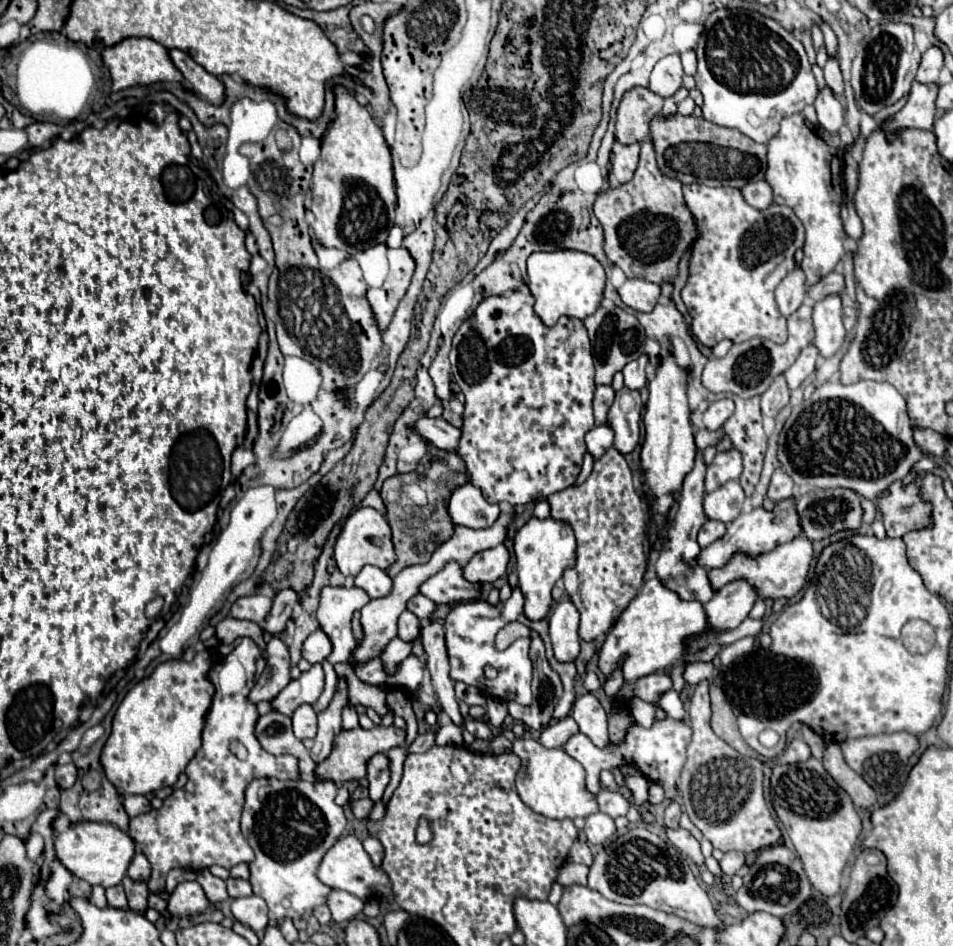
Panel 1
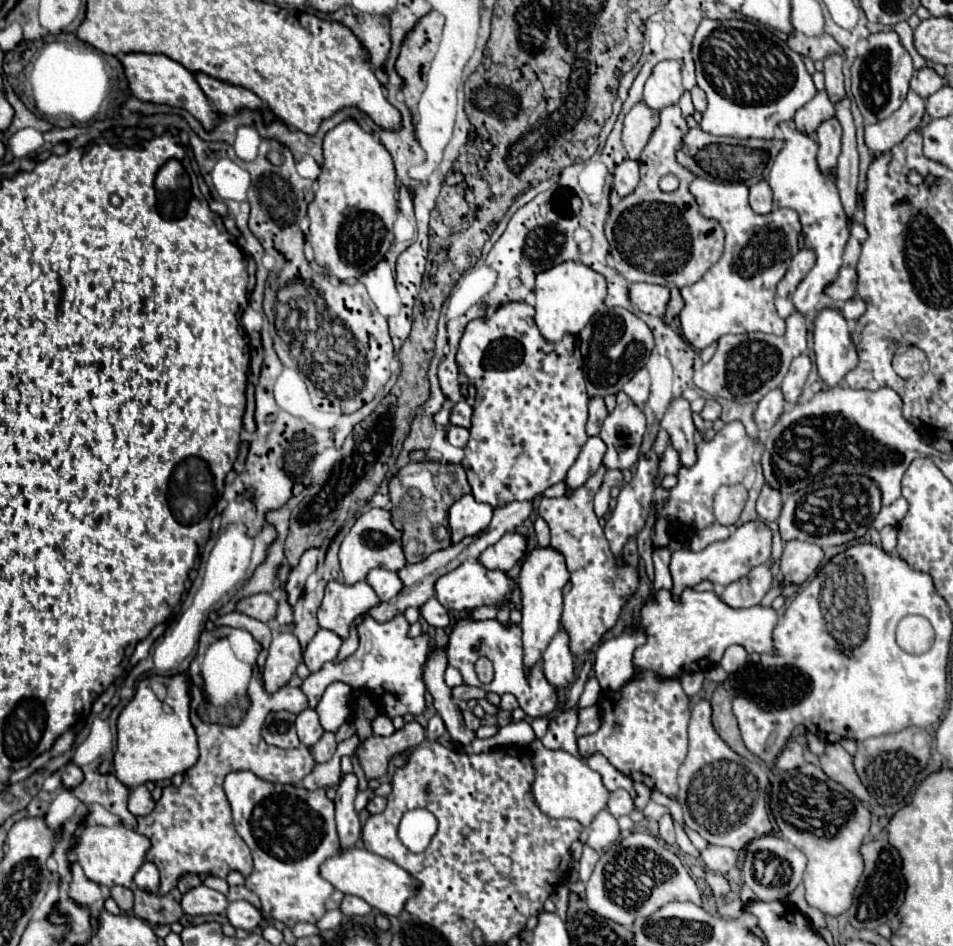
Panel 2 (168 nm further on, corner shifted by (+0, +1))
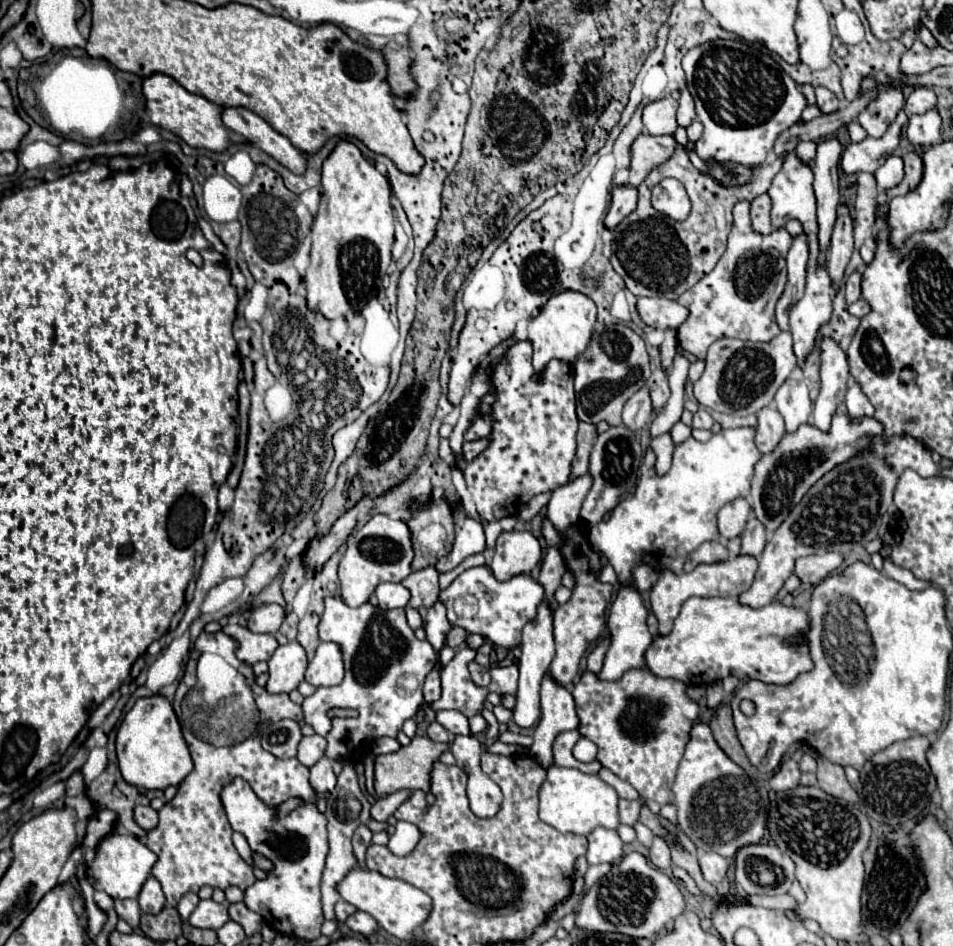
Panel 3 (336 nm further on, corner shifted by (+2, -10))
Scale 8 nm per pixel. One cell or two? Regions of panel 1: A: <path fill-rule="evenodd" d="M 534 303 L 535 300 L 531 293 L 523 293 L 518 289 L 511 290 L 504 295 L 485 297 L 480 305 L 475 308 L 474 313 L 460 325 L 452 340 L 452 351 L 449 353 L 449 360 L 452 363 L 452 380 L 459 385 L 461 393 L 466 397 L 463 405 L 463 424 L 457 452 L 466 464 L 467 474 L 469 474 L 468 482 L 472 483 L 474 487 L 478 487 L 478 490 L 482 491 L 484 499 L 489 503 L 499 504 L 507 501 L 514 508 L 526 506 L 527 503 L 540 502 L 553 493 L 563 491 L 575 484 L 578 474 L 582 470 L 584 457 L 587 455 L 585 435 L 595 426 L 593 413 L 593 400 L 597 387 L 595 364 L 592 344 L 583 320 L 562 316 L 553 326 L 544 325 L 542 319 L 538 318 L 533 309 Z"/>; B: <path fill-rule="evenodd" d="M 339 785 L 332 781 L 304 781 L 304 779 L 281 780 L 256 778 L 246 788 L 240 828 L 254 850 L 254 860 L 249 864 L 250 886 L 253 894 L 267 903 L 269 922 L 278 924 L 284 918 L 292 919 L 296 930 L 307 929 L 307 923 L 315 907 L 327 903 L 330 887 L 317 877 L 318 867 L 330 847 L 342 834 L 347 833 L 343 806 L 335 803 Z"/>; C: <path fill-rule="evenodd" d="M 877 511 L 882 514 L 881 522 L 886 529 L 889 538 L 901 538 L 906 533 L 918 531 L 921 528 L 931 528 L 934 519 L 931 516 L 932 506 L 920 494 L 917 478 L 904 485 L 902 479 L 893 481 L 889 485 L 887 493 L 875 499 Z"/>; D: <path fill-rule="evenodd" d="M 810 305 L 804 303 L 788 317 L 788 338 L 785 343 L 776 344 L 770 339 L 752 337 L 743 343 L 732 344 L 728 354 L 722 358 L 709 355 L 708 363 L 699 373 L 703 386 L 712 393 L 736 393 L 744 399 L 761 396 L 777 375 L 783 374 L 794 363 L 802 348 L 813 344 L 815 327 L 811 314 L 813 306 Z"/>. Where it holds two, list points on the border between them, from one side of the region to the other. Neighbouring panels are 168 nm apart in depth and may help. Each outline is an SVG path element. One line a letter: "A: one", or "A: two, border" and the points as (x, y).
A: one
B: one
C: one
D: one

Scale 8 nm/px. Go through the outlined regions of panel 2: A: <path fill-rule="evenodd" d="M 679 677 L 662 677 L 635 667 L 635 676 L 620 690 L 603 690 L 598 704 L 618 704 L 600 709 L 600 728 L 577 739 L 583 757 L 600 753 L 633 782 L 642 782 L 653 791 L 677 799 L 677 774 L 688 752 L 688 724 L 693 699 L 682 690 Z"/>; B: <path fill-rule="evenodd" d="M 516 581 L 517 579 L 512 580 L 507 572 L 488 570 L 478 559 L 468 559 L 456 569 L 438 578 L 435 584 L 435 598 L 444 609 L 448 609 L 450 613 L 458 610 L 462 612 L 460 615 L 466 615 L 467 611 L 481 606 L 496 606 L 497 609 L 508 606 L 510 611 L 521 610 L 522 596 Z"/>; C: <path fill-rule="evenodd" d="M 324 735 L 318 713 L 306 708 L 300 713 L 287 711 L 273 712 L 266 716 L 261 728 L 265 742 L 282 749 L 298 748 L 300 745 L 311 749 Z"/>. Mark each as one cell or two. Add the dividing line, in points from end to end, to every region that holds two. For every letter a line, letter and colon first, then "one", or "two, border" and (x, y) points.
A: one
B: one
C: two, border (296, 714), (294, 726), (301, 744)

